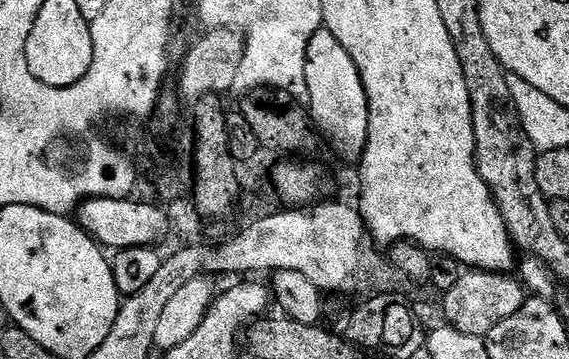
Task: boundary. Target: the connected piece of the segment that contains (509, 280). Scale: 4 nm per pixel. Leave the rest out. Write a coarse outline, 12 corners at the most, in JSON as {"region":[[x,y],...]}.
{"region":[[464,271],[442,294],[442,320],[486,338],[517,315],[518,276]]}

